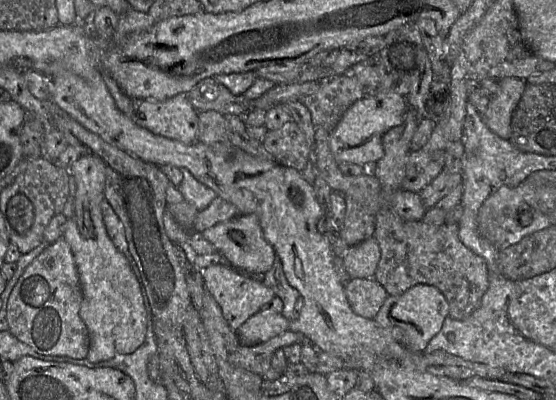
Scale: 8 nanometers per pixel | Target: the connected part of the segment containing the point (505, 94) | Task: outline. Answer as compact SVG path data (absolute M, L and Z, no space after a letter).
M501 78L499 89L492 93L493 96L488 107L481 113L488 128L504 139L510 137L512 115L525 86L526 81L521 78Z

